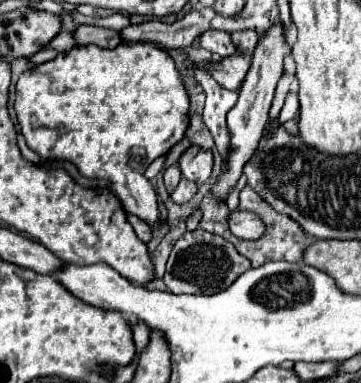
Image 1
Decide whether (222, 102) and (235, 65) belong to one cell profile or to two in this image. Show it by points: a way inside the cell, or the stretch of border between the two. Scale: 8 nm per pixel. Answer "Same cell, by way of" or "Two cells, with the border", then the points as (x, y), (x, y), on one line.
Two cells, with the border (207, 62), (209, 73), (222, 88), (237, 91)

